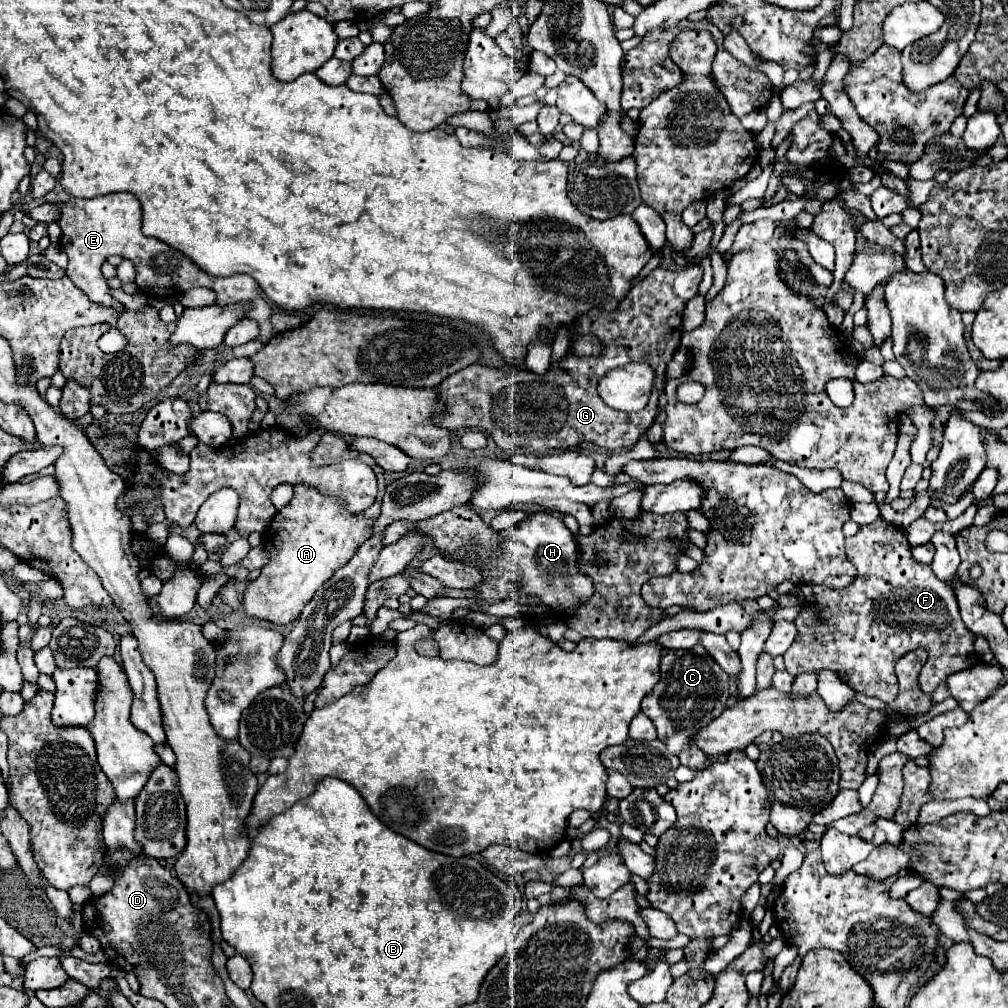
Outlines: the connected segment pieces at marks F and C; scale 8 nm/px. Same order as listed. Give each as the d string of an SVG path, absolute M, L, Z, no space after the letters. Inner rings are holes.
M878 516L872 524L860 526L858 534L852 538L846 538L846 554L850 562L856 566L858 574L842 590L834 590L828 586L812 586L816 604L804 606L802 614L794 622L798 626L798 638L790 646L790 650L784 654L786 670L790 674L802 674L808 670L836 670L846 672L844 680L856 690L866 696L878 698L882 702L892 702L898 694L898 680L894 674L894 662L906 654L912 648L922 646L928 650L928 668L926 680L924 680L924 692L932 694L940 682L944 682L950 674L974 666L976 658L972 656L974 648L974 634L966 630L960 614L958 614L958 602L954 592L944 584L938 582L932 568L928 564L922 564L912 558L912 546L906 540L906 534L902 528L886 522L882 516Z
M704 646L668 650L660 662L660 674L658 688L642 700L642 712L654 722L658 738L674 756L678 756L682 766L704 770L708 766L708 756L694 744L694 736L696 730L702 730L716 716L720 716L722 710L726 710L730 698L730 678Z

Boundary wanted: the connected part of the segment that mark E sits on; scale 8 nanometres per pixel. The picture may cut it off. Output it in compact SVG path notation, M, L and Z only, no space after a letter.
M114 192L114 194L106 194L106 196L94 196L88 200L70 198L66 202L48 202L48 204L58 208L58 212L60 212L56 222L62 228L60 246L68 254L66 276L90 298L90 302L116 310L116 304L112 304L113 297L109 294L107 280L102 275L101 266L108 256L120 254L120 256L128 258L130 262L134 262L136 284L146 296L174 298L174 290L188 290L188 288L204 286L204 288L210 288L216 292L218 306L232 306L232 304L240 304L240 302L248 304L246 318L258 322L258 326L260 326L260 334L256 338L258 342L264 344L266 340L270 340L274 336L274 328L270 326L270 320L268 320L272 314L272 308L260 296L258 284L246 274L238 274L238 276L230 276L230 278L208 276L206 272L198 270L198 266L194 266L194 262L190 262L182 252L172 250L162 240L144 236L140 230L142 206L134 194Z

